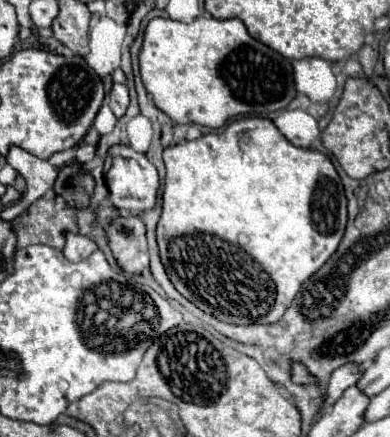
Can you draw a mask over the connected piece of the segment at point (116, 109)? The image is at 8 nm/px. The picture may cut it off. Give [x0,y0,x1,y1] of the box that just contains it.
[110,83,128,119]

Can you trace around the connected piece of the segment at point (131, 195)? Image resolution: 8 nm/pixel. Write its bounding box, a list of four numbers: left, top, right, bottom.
[104,145,160,213]

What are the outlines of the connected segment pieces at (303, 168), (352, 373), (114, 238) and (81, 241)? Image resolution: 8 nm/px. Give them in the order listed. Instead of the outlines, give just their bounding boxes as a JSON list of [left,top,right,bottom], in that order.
[[156,115,346,325],[322,363,362,413],[106,215,148,273],[64,235,98,261]]

